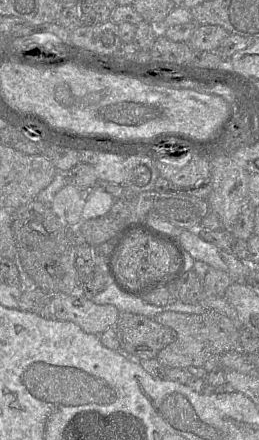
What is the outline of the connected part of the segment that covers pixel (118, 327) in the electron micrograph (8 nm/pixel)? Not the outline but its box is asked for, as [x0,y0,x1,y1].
[113,312,176,359]

